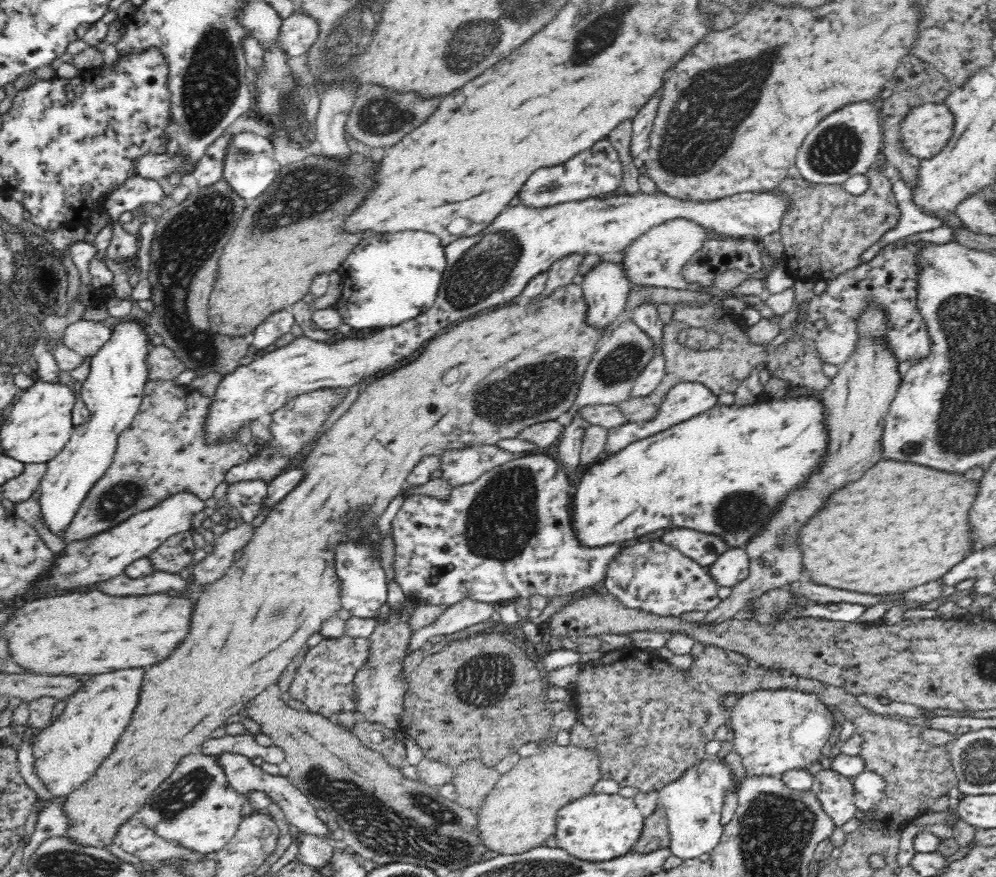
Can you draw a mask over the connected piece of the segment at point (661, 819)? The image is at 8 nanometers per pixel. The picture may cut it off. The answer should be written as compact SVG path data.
M656 808L645 818L643 829L634 848L640 853L649 853L659 848L666 848L670 844L668 819L664 808Z

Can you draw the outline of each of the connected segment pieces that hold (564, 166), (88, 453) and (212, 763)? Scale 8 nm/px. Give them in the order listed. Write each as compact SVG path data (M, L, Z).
M606 138L559 165L537 168L517 194L519 204L530 208L548 208L574 200L588 200L618 190L623 181L623 168L614 145Z
M134 319L120 322L114 326L110 340L91 357L90 371L87 379L77 387L82 396L82 400L89 410L89 417L84 424L74 427L70 440L64 448L47 463L47 470L40 482L40 504L41 519L46 525L46 529L56 537L62 537L72 522L72 518L80 509L86 496L102 476L112 465L118 438L126 428L131 425L139 411L140 403L144 396L144 387L148 380L147 354L150 338L144 323Z
M198 751L180 758L171 775L151 794L147 803L135 814L142 827L151 828L158 836L189 848L190 851L218 852L222 850L230 839L236 834L242 815L242 804L246 797L236 792L222 768L217 763L216 756L200 754Z

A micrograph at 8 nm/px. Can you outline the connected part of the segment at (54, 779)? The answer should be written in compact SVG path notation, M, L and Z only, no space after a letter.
M126 668L126 670L120 669L118 672L92 675L80 690L66 699L66 707L62 714L31 738L37 777L43 782L50 794L56 797L67 796L74 792L83 782L91 778L103 760L112 753L139 701L145 672L146 668Z

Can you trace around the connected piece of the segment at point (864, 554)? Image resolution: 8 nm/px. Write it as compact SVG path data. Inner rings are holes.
M880 460L860 480L834 492L828 504L799 533L804 571L811 572L816 584L873 596L904 594L911 588L939 580L973 551L968 512L978 488L978 482L966 480L960 474Z

